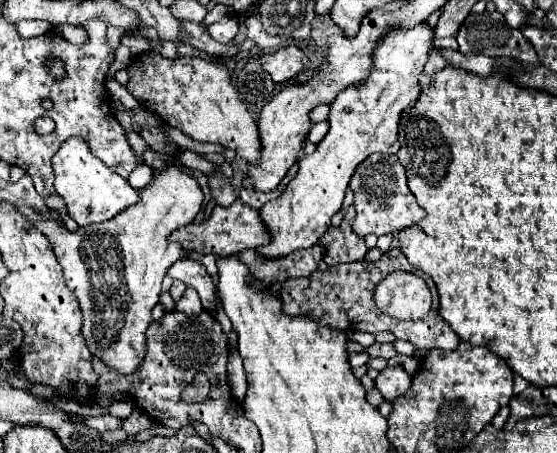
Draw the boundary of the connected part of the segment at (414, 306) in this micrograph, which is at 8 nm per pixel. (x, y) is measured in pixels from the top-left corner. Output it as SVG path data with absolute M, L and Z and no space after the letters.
M390 272L374 288L374 304L382 314L398 320L422 320L432 306L432 294L424 278L414 272Z

